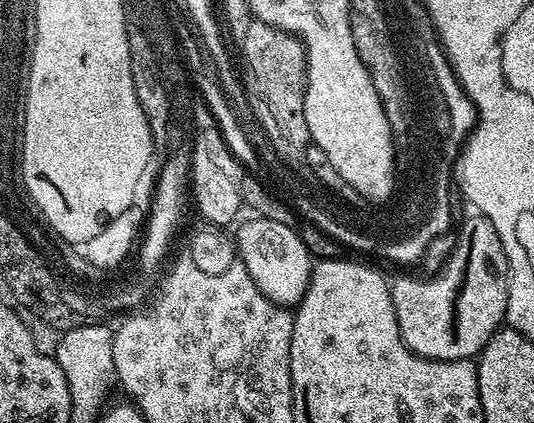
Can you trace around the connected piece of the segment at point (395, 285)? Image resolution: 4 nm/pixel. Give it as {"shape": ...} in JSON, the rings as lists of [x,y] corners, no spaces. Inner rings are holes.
{"shape":[[[455,239],[446,265],[435,276],[430,276],[427,280],[417,280],[414,276],[402,276],[399,280],[389,281],[392,306],[396,310],[398,333],[418,356],[437,357],[443,345],[451,342],[453,333],[450,335],[447,333],[452,332],[452,322],[458,320],[456,314],[458,300],[454,300],[454,292],[450,292],[450,284],[454,284],[454,280],[462,284],[462,276],[467,275],[466,268],[470,268],[470,258],[466,256],[467,250],[462,248],[460,241]]]}

